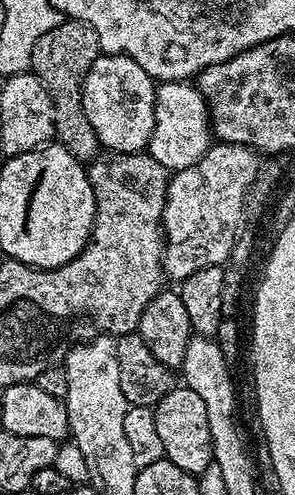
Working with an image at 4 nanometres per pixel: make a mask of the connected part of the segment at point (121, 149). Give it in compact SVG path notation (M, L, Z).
M99 55L94 65L90 65L80 88L82 109L90 125L94 125L94 133L98 133L101 148L118 153L140 153L147 148L154 133L157 86L157 80L152 79L138 61L125 55Z

